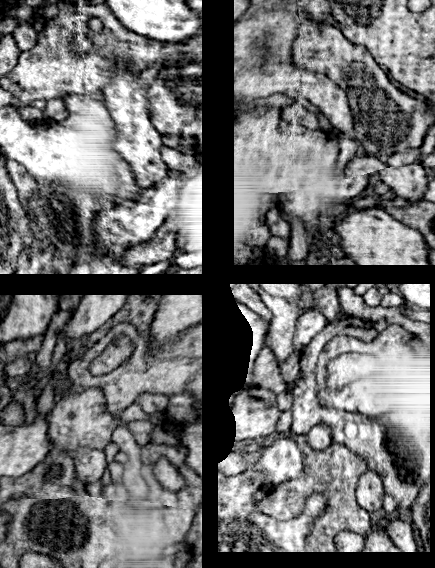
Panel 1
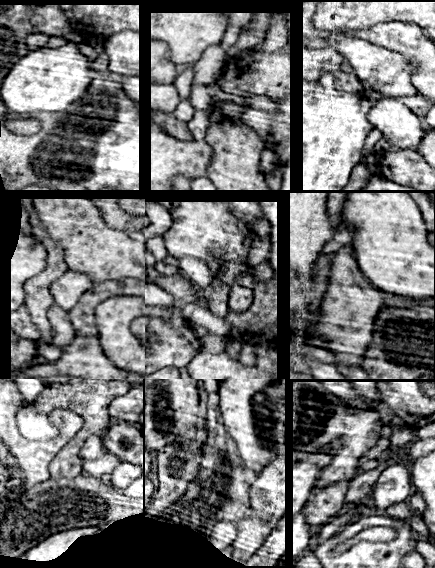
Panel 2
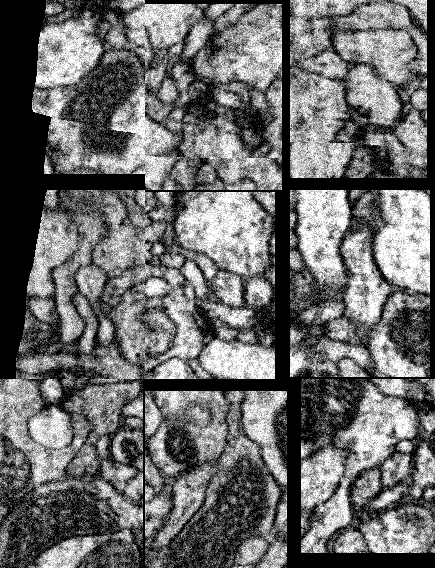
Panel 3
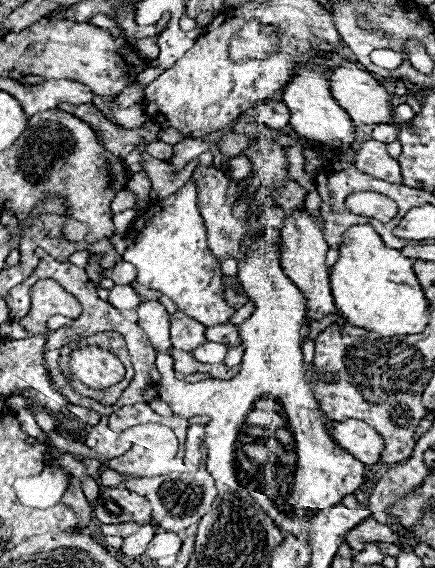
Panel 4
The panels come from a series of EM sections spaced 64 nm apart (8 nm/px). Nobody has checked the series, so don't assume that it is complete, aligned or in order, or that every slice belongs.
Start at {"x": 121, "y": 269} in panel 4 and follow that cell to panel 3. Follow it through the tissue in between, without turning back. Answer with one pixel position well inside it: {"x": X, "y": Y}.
{"x": 152, "y": 235}

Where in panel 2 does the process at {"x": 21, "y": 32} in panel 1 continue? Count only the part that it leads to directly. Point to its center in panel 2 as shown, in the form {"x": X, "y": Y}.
{"x": 241, "y": 297}

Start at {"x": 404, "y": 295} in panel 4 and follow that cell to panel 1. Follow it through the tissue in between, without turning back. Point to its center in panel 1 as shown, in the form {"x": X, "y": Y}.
{"x": 391, "y": 253}

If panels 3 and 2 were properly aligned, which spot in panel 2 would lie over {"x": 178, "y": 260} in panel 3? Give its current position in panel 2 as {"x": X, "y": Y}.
{"x": 170, "y": 268}

